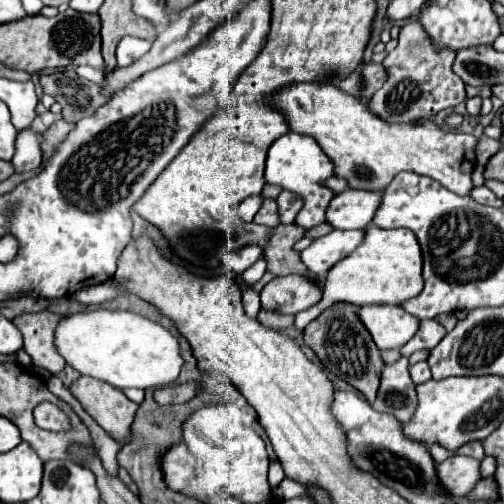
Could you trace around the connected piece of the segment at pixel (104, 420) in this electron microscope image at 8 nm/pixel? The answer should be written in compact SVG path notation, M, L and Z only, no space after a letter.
M82 375L72 383L70 391L112 439L120 443L130 435L130 425L138 405L120 389Z

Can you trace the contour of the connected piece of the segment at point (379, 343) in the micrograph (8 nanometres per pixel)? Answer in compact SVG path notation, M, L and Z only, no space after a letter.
M362 305L356 315L378 349L400 349L418 331L418 319L400 305Z

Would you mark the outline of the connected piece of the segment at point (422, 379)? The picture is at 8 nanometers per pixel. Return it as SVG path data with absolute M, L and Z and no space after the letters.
M416 363L416 365L410 365L410 377L414 383L426 383L428 379L432 379L430 375L430 369L428 369L428 363Z

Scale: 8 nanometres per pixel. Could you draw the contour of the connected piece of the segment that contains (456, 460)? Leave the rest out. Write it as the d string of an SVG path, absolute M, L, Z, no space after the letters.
M454 455L436 465L436 475L450 497L464 497L480 481L480 461Z

